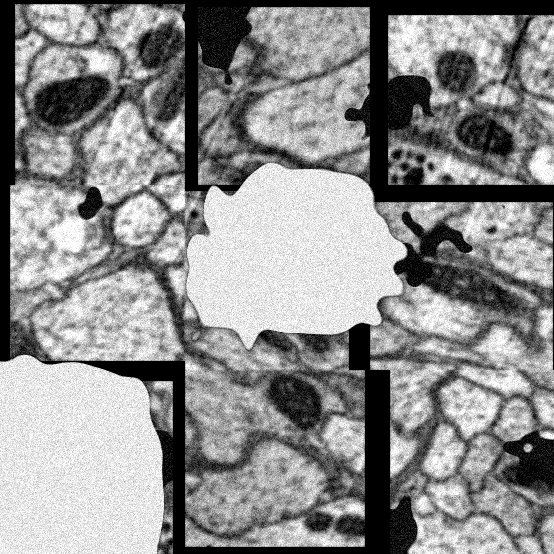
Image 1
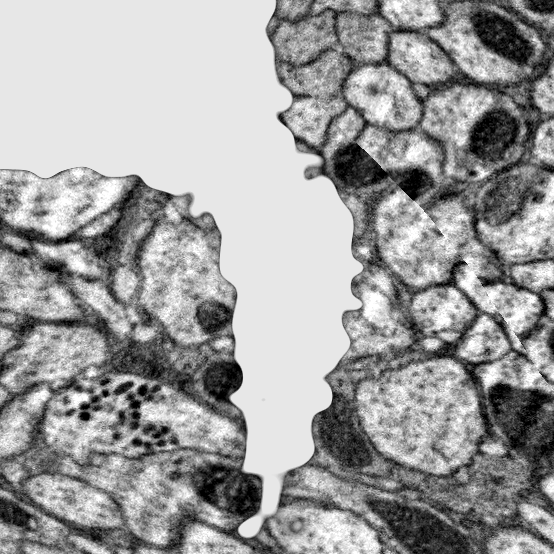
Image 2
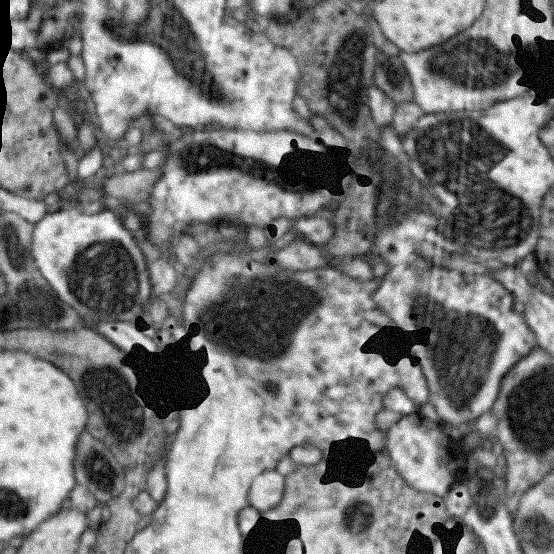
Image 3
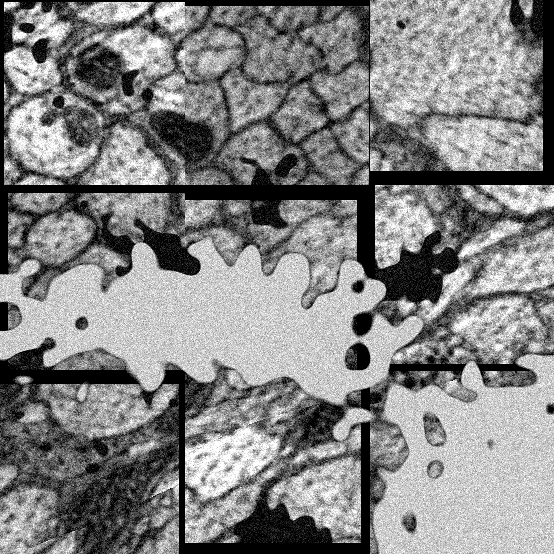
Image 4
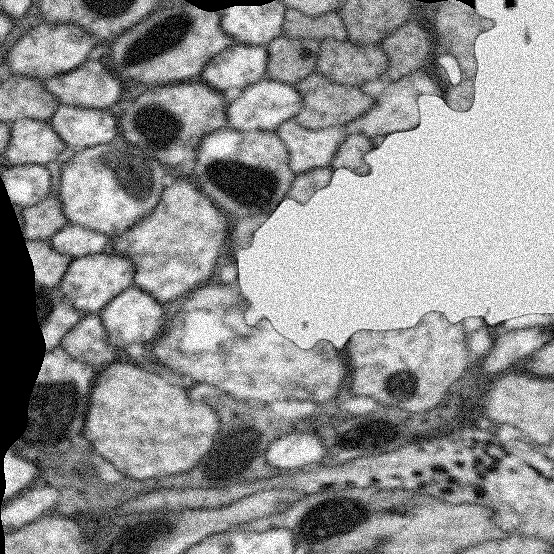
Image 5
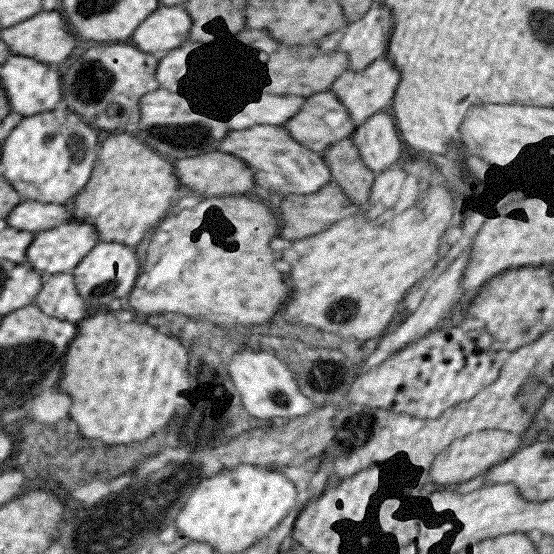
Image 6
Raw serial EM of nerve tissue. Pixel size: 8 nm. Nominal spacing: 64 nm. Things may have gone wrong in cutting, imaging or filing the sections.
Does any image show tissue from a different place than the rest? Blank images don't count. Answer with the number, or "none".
3

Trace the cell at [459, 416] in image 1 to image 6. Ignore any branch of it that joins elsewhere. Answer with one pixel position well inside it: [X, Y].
[371, 90]

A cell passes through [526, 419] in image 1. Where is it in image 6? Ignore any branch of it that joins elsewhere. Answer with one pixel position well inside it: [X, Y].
[323, 124]

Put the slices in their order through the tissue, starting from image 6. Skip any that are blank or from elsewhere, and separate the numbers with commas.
6, 4, 2, 5, 1

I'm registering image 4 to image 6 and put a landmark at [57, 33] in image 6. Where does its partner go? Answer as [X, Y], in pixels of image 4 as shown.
[60, 15]

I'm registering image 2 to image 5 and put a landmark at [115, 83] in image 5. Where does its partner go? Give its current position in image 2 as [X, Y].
[542, 88]

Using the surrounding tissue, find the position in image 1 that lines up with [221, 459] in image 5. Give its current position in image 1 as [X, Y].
[21, 348]

